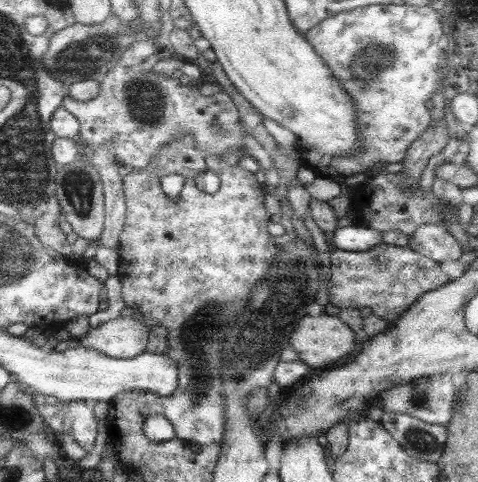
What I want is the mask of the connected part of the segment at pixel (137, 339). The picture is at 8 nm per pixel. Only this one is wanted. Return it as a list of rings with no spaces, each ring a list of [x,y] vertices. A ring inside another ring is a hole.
[[[128,315],[100,323],[96,328],[90,330],[79,340],[79,346],[97,350],[111,358],[128,359],[146,352],[150,329],[144,320],[136,315]]]

